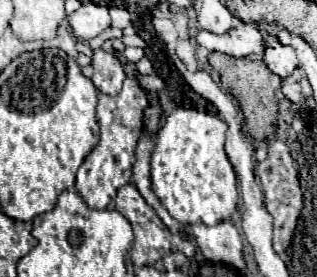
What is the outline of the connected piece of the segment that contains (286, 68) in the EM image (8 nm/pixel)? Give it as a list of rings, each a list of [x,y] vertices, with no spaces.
[[[265,37],[265,55],[263,55],[263,61],[281,79],[285,79],[287,75],[291,75],[297,69],[295,51],[291,47],[287,47],[287,45],[281,45],[275,37]]]

